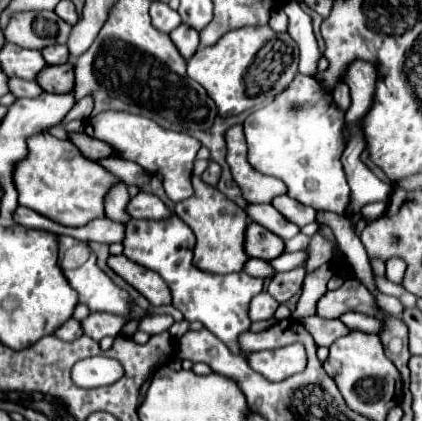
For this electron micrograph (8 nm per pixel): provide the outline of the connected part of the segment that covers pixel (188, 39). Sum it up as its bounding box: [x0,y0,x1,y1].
[170,25,200,61]

